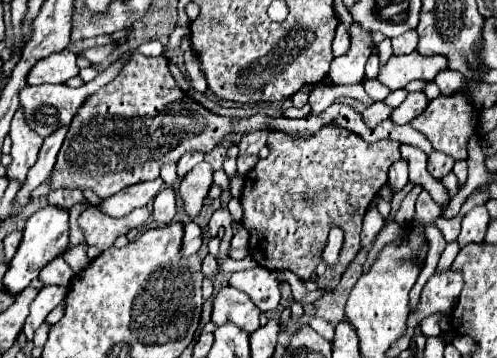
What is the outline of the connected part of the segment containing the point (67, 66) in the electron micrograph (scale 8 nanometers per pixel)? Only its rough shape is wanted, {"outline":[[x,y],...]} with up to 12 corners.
{"outline":[[53,53],[27,75],[29,85],[65,83],[79,75],[77,55]]}

